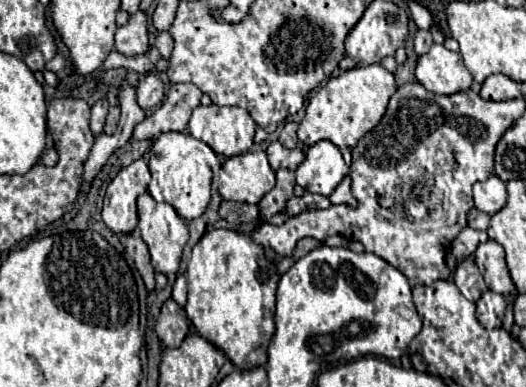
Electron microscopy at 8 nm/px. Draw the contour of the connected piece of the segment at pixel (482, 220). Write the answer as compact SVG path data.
M472 209L470 215L468 215L468 225L474 227L474 229L480 229L480 231L486 231L488 229L488 223L490 223L490 215L480 211L480 209Z

